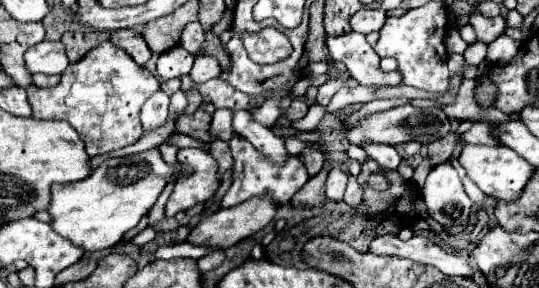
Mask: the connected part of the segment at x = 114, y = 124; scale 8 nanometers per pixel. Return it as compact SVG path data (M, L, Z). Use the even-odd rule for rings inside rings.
M104 41L90 49L80 61L70 63L58 85L50 89L32 85L28 89L28 103L34 119L68 121L92 157L122 149L142 137L140 107L158 89L160 83L148 69L136 65L128 53L116 49L110 41Z

